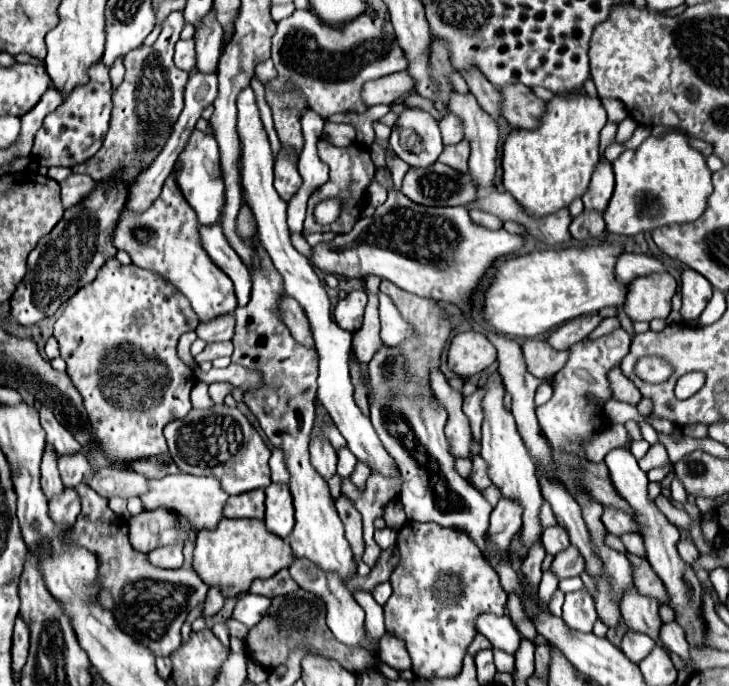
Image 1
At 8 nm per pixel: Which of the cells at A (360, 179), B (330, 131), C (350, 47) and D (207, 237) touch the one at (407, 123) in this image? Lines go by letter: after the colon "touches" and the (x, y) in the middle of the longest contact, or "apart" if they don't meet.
A: apart
B: apart
C: apart
D: apart

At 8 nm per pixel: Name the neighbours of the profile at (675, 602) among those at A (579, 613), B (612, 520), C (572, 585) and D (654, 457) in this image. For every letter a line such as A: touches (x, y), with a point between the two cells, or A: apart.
A: apart
B: touches (633, 523)
C: apart
D: touches (640, 467)

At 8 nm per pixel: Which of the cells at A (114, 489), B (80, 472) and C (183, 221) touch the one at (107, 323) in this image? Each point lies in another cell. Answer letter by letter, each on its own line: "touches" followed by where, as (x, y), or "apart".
A: touches (111, 468)
B: touches (87, 461)
C: touches (171, 286)

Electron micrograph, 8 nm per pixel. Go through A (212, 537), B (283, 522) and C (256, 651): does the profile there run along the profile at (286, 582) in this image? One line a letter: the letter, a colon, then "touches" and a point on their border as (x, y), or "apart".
A: touches (267, 577)
B: apart
C: touches (285, 593)

